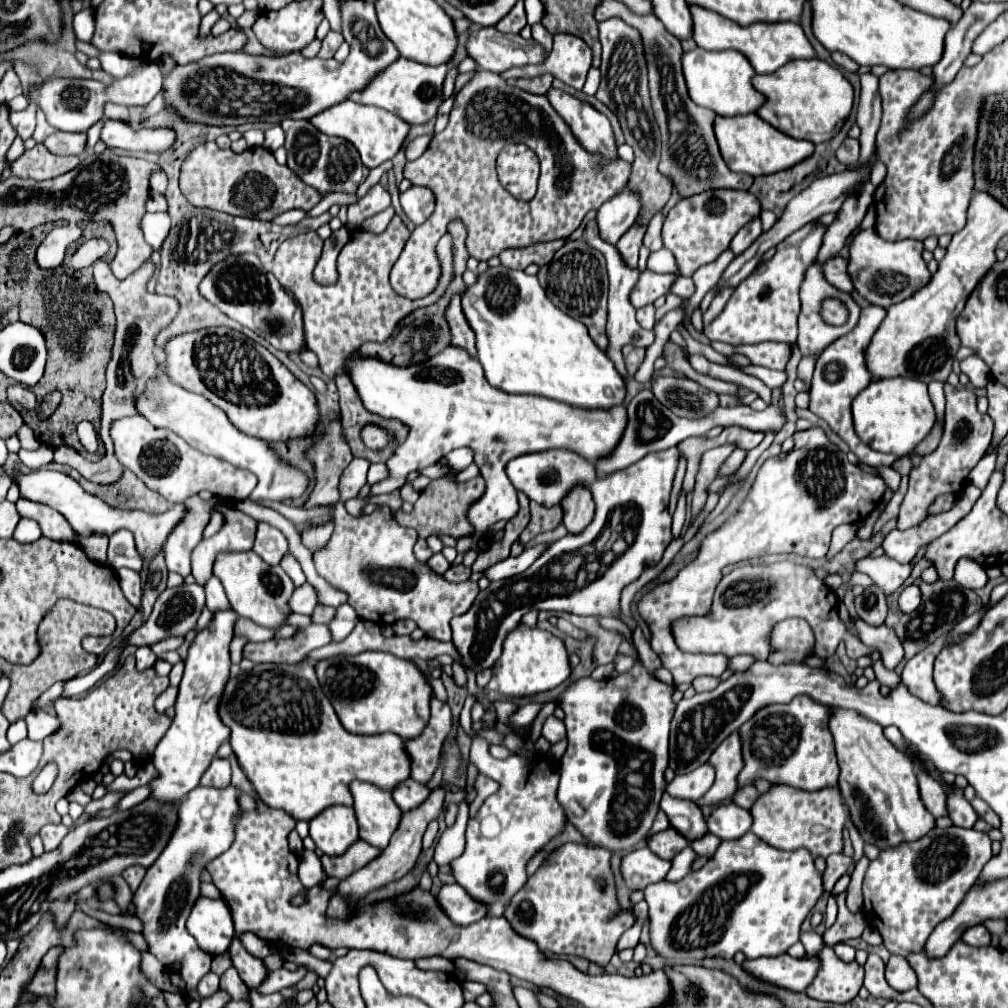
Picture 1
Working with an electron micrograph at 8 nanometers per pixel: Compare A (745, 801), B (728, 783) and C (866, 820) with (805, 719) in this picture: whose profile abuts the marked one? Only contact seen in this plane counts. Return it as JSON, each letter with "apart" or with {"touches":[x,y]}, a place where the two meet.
{"A":{"touches":[745,787]},"B":{"touches":[742,759]},"C":{"touches":[834,746]}}

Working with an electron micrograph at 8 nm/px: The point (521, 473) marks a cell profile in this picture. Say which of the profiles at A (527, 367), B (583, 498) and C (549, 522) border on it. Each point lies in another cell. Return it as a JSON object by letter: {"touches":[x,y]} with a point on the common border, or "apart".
{"A":"apart","B":{"touches":[573,489]},"C":{"touches":[543,505]}}

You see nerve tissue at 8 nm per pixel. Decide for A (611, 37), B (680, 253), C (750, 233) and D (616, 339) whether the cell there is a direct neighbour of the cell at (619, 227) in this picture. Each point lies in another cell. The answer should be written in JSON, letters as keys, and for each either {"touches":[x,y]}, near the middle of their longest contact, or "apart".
{"A":{"touches":[640,197]},"B":"apart","C":"apart","D":{"touches":[601,236]}}

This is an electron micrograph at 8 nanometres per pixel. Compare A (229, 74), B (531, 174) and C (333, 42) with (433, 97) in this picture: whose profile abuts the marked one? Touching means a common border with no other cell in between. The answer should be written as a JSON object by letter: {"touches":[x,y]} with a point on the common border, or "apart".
{"A":{"touches":[373,79]},"B":"apart","C":"apart"}

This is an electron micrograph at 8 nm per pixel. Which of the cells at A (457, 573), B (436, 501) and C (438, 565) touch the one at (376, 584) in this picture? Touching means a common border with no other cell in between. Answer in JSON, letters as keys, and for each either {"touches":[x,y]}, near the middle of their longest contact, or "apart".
{"A":{"touches":[453,582]},"B":{"touches":[406,526]},"C":{"touches":[433,570]}}

